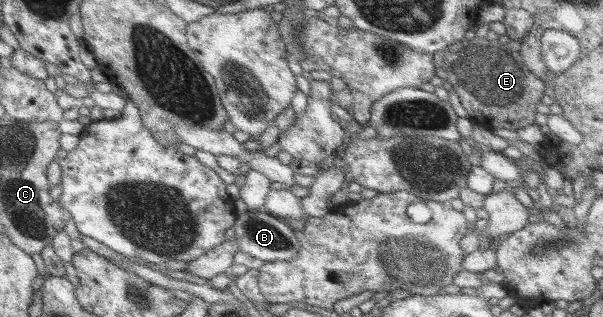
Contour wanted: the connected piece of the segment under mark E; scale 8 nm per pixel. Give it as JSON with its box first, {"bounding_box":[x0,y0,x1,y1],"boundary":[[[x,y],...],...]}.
{"bounding_box":[434,37,546,131],"boundary":[[[475,37],[472,40],[464,38],[452,43],[445,51],[434,56],[435,74],[451,83],[453,91],[460,97],[460,102],[471,119],[489,129],[509,129],[517,131],[535,123],[537,103],[545,94],[546,87],[542,80],[531,74],[525,67],[520,54],[508,49],[506,45],[491,42],[486,37]]]}

